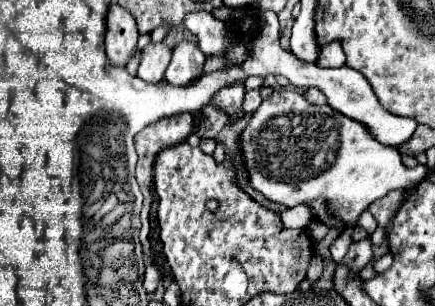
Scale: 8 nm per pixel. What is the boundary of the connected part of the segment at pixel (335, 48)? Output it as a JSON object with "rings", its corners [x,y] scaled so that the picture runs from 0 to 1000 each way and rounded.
{"rings":[[[775,131],[747,144],[747,150],[738,157],[738,170],[733,170],[729,209],[743,216],[743,222],[789,216],[789,209],[793,209],[793,176],[789,176],[789,163],[784,163],[784,144],[779,144]]]}

